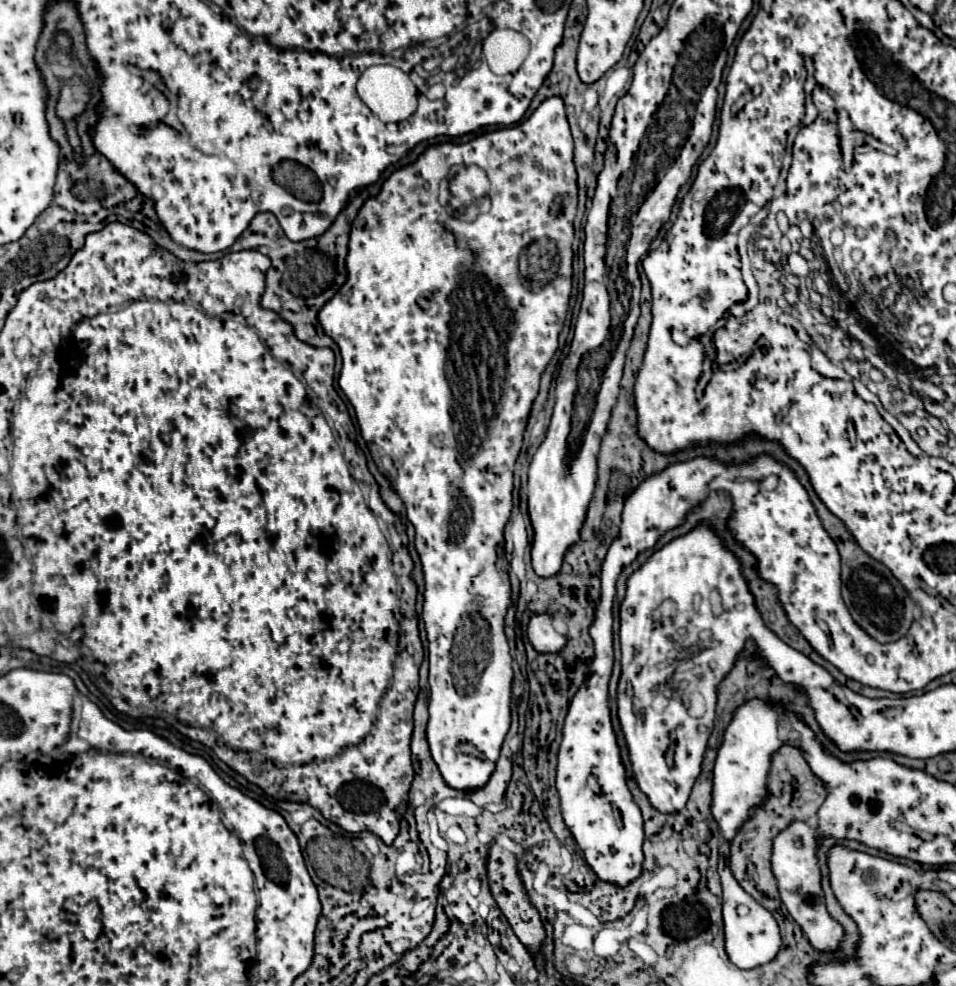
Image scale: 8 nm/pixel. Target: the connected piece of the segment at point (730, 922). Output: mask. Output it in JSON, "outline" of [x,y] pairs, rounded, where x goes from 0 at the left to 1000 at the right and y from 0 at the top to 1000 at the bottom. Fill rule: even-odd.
{"outline":[[[753,871],[751,887],[755,889],[755,902],[757,902],[757,906],[755,906],[755,914],[757,914],[757,944],[759,944],[759,967],[762,967],[764,975],[768,979],[772,979],[774,983],[789,983],[789,981],[805,977],[817,960],[816,944],[812,940],[810,930],[805,930],[803,926],[797,926],[797,920],[793,920],[793,916],[787,914],[787,910],[772,898],[770,891],[768,891],[768,896],[757,896],[762,891],[766,894],[766,883],[764,883],[759,871]],[[772,918],[780,918],[782,920],[782,928],[772,928],[772,922],[770,922]]]}

